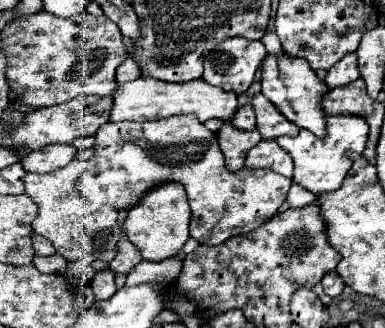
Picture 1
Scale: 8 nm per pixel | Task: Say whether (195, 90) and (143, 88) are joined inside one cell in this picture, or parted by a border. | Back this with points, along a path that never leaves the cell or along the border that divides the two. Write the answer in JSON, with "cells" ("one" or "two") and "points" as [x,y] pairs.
{"cells":"one","points":[[162,99]]}

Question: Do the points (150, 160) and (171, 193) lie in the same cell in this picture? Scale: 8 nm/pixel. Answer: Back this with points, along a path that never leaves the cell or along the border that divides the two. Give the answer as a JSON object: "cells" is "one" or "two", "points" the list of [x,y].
{"cells":"two","points":[[148,193],[155,188],[159,188],[159,186],[163,186],[164,183],[174,182],[182,185],[183,190],[186,192],[187,202],[189,203]]}

